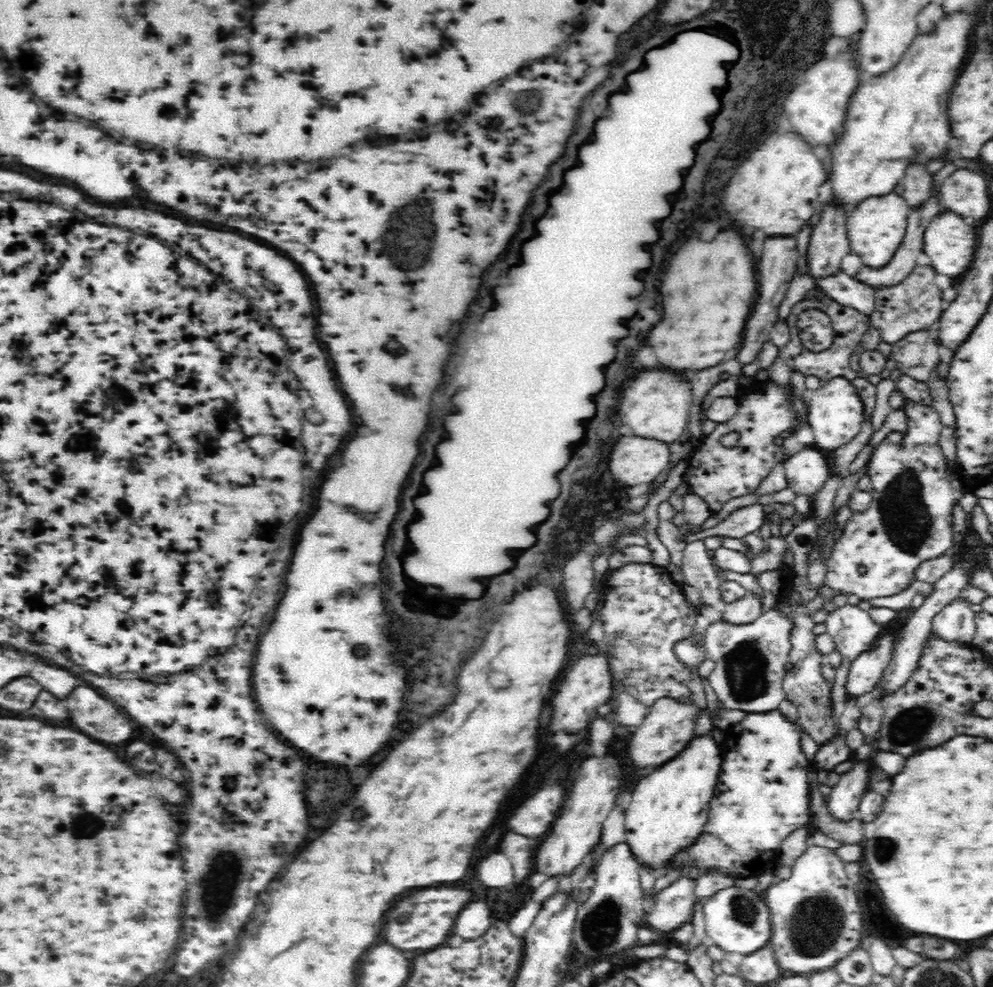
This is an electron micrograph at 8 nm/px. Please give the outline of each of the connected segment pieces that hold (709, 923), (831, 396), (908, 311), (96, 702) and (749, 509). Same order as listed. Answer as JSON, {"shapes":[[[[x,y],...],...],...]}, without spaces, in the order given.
{"shapes":[[[[736,886],[720,890],[703,903],[706,939],[724,952],[750,957],[769,946],[772,925],[768,905],[754,890]]],[[[836,377],[826,382],[821,381],[820,383],[820,388],[808,393],[809,405],[806,406],[807,424],[809,424],[810,432],[814,434],[815,438],[812,447],[816,450],[836,452],[842,446],[845,446],[844,444],[848,444],[848,442],[858,436],[865,420],[864,407],[855,386],[846,378]]],[[[916,266],[916,270],[912,270],[899,283],[880,285],[875,288],[875,312],[869,316],[869,324],[874,325],[880,331],[883,348],[887,349],[889,346],[896,344],[896,342],[900,342],[902,338],[906,338],[912,332],[920,332],[920,330],[934,331],[946,306],[942,299],[941,289],[934,281],[934,276],[936,275],[937,272],[930,266]]],[[[76,688],[66,698],[66,708],[70,710],[76,728],[102,742],[120,744],[134,734],[128,718],[124,718],[112,702],[104,700],[92,688]]],[[[762,503],[738,508],[720,520],[716,526],[702,530],[700,535],[704,538],[734,537],[740,539],[747,534],[757,533],[767,512],[767,506]]]]}

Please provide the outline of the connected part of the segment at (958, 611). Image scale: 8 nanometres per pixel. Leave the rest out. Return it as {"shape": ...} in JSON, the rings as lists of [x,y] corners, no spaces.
{"shape":[[[956,598],[932,620],[931,636],[944,642],[959,642],[972,647],[975,638],[974,612],[970,604]]]}

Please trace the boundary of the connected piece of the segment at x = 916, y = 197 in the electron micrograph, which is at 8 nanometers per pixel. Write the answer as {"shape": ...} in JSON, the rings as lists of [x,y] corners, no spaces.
{"shape":[[[912,161],[904,172],[904,194],[902,197],[911,208],[918,208],[920,204],[926,204],[926,200],[932,194],[932,175],[928,168],[918,161]]]}

